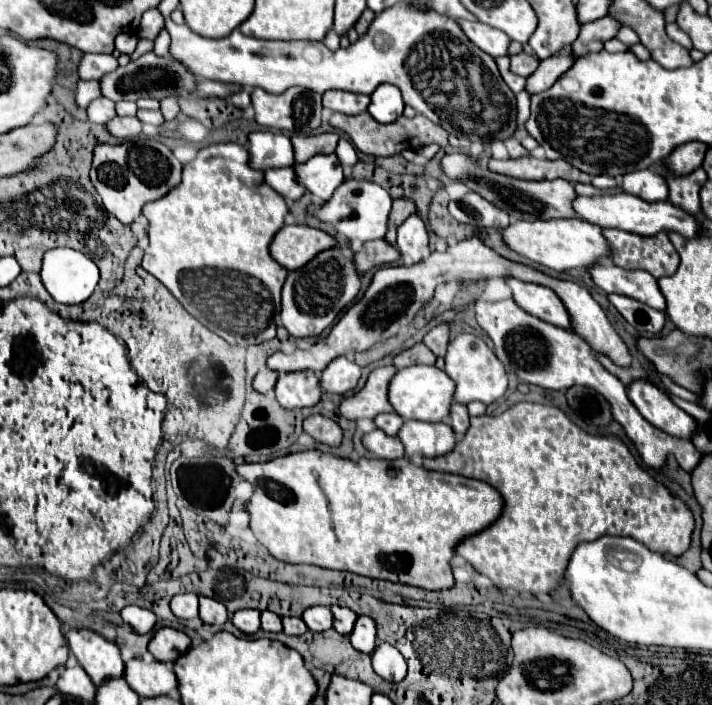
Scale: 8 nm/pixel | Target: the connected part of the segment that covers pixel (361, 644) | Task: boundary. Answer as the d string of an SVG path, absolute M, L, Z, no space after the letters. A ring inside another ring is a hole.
M358 616L356 626L350 634L350 642L356 650L372 654L372 650L376 648L376 622L372 622L372 618L368 616Z

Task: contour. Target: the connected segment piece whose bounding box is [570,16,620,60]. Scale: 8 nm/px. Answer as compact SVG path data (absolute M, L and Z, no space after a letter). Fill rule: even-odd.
M604 16L604 18L598 18L594 22L584 24L580 28L578 38L570 44L572 46L572 58L578 60L584 54L600 52L604 48L604 42L616 36L618 28L620 28L620 24L610 16Z

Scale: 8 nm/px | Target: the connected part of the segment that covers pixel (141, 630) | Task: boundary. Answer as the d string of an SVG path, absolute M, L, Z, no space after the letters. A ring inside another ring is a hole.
M126 606L122 610L122 620L130 624L138 634L148 634L156 624L156 616L150 610L144 610L140 606Z

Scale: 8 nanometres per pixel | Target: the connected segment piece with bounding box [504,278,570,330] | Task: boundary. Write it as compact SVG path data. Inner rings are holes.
M504 278L504 280L512 290L514 302L524 312L538 316L544 322L570 330L570 316L562 304L562 300L552 290L548 290L546 286L540 286L540 284L522 282L518 278Z

